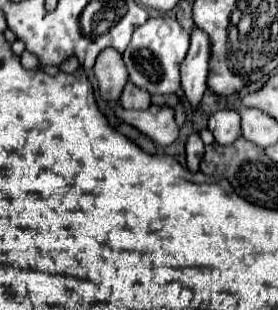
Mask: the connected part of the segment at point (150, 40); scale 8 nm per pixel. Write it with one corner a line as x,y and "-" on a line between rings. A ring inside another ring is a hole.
159,16
149,18
143,26
135,30
131,44
123,52
123,60
133,84
141,86
149,94
173,94
181,86
179,66
187,50
189,50
189,32
185,32
177,20

